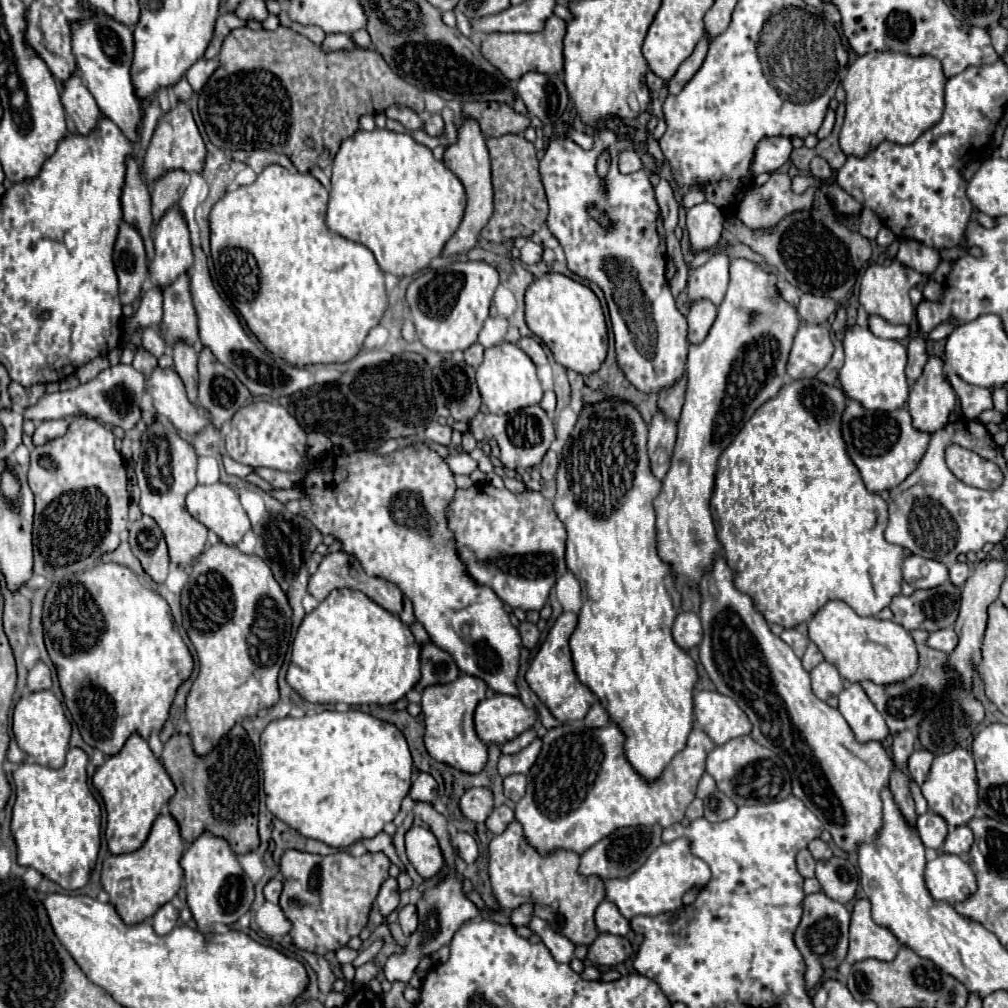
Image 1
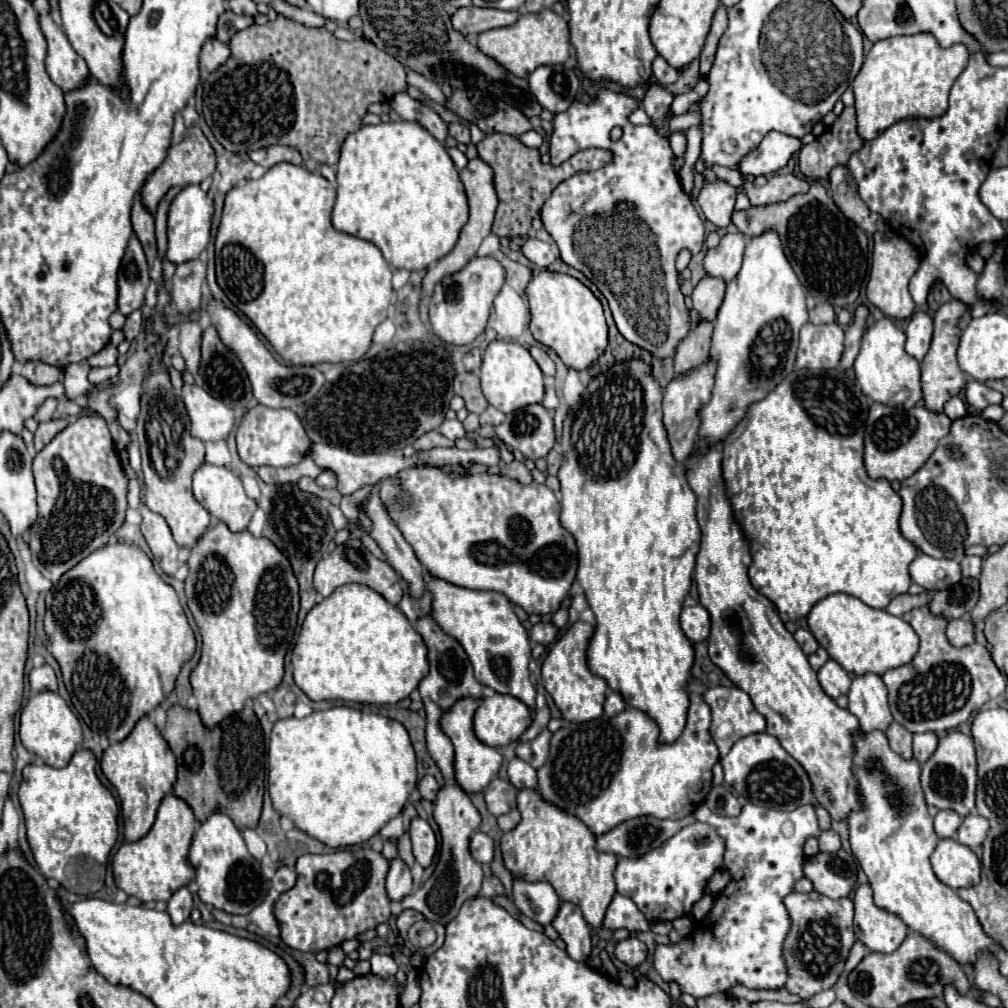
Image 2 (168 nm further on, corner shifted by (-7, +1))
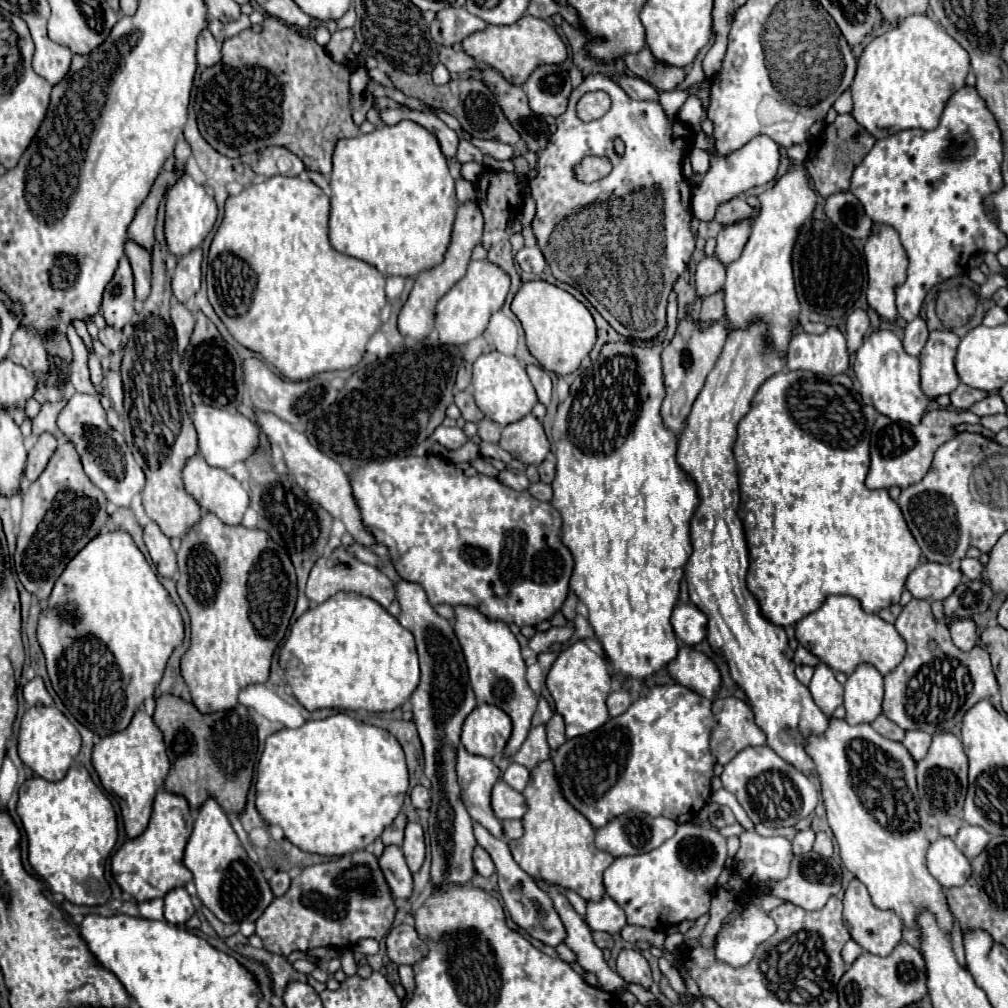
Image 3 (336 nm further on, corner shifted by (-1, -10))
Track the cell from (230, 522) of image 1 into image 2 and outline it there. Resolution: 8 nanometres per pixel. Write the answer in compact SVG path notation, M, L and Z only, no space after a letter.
M203 463L193 473L193 495L211 515L225 521L231 531L247 529L247 525L251 521L251 515L257 509L257 503L251 497L247 497L241 479L233 471L229 471L225 467L219 467L219 465L211 465L211 463Z

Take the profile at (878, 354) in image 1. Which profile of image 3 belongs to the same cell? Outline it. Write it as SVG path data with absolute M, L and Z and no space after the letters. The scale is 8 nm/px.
M877 330L863 342L863 346L855 352L853 370L861 384L859 394L865 404L873 406L879 414L889 416L891 420L909 424L917 424L921 420L929 400L919 388L919 360L911 358L903 350L901 340L891 330Z

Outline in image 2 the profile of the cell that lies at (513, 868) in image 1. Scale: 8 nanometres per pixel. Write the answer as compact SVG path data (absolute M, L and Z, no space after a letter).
M537 789L519 791L517 807L521 811L521 823L501 839L505 867L513 875L521 875L525 881L549 881L561 901L573 901L579 905L587 923L599 929L605 911L617 893L613 881L617 855L597 851L593 831L589 831L589 827L585 827L575 815L545 803Z

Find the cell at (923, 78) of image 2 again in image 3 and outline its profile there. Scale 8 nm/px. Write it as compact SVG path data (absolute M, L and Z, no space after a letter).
M911 16L897 28L877 36L861 54L851 84L851 116L875 138L887 138L899 130L933 130L949 96L965 86L969 72L967 52L931 18Z

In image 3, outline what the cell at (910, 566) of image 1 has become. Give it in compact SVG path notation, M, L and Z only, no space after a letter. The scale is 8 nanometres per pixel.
M925 562L909 574L905 588L913 594L913 598L921 598L927 602L945 600L959 586L961 578L961 572L953 570L951 566Z

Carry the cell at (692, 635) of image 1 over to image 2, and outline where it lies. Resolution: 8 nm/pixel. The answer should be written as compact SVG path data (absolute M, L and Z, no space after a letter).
M703 605L683 607L681 611L681 629L691 641L705 641L711 631L709 611Z

